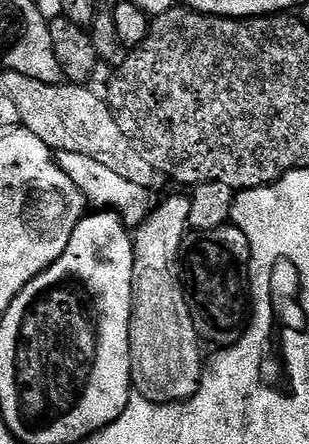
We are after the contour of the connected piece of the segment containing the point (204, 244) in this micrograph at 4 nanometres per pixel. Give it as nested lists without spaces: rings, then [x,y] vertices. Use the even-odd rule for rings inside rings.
[[[226,223],[215,227],[211,231],[193,231],[186,236],[183,246],[183,273],[184,282],[189,298],[189,310],[191,311],[191,319],[195,323],[195,331],[198,338],[202,342],[210,341],[213,347],[228,347],[234,345],[239,339],[243,339],[243,335],[249,330],[251,324],[251,286],[249,283],[249,264],[251,263],[251,243],[247,243],[247,235],[243,235],[243,231],[239,231],[239,227],[232,223]]]

